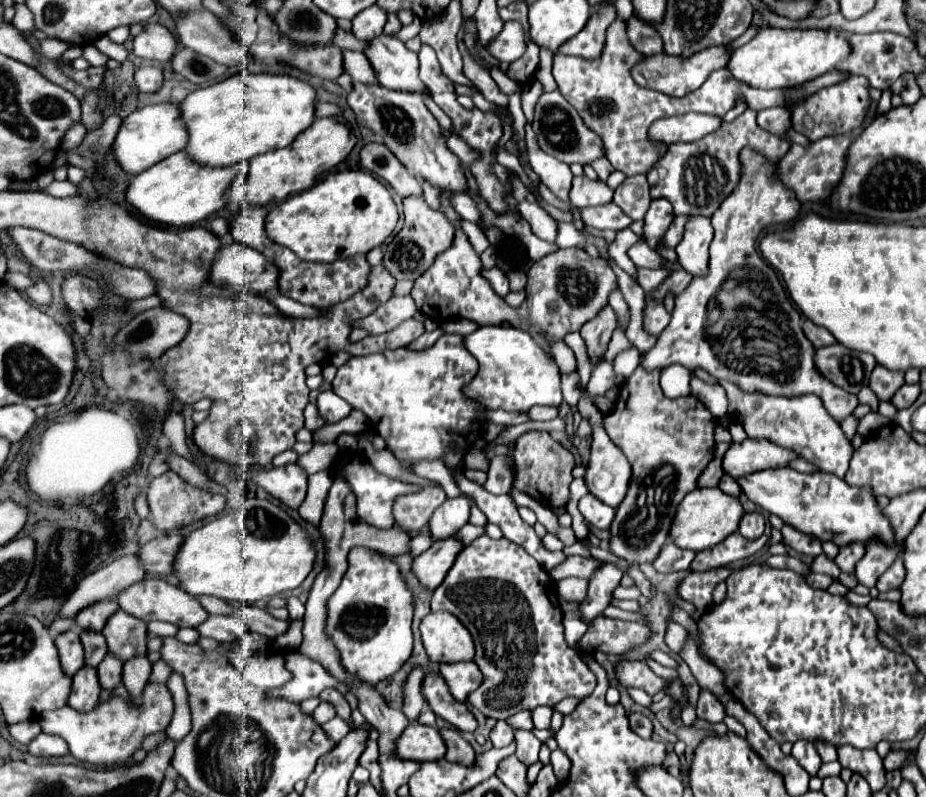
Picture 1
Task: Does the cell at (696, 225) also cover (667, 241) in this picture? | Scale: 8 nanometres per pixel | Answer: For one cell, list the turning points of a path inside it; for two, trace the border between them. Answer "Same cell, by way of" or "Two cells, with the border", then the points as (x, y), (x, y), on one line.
Two cells, with the border (676, 250), (677, 246), (681, 243), (681, 240), (683, 240), (684, 227), (686, 221), (688, 220), (688, 217)

